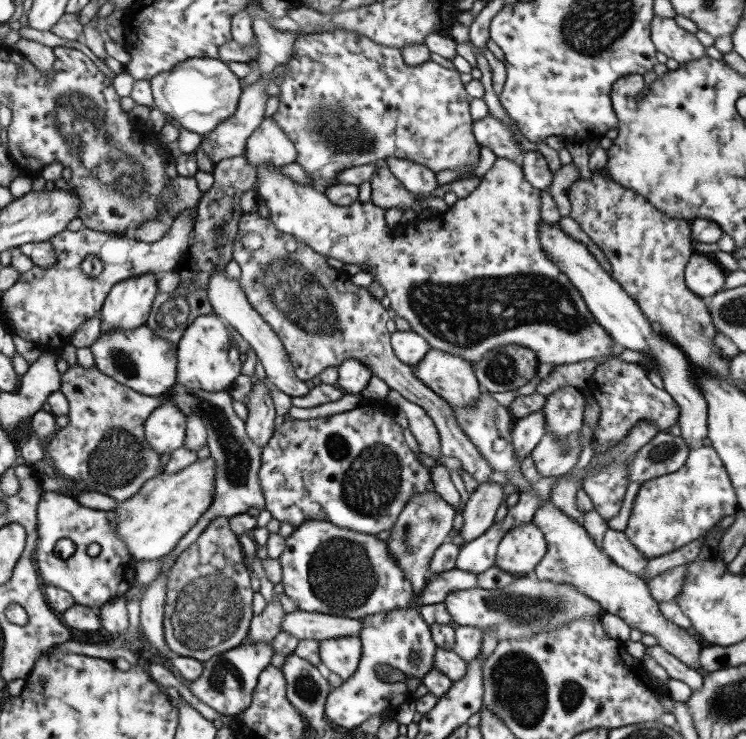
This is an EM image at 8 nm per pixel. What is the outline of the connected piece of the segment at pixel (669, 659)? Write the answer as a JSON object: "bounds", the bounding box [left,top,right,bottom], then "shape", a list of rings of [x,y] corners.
{"bounds":[645,646,702,691],"shape":[[[645,646],[645,653],[655,660],[659,666],[663,667],[669,679],[681,680],[692,691],[701,690],[702,675],[698,671],[691,669],[675,656],[671,656],[669,652],[665,652],[665,650],[657,646]]]}

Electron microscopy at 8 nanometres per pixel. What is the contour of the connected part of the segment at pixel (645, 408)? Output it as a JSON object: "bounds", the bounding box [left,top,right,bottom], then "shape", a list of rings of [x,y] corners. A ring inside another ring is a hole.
{"bounds":[589,357,679,458],"shape":[[[618,357],[600,362],[593,370],[591,377],[595,388],[589,391],[590,396],[599,404],[599,419],[591,435],[592,458],[609,452],[619,444],[631,428],[639,422],[651,422],[657,433],[664,432],[671,424],[677,422],[679,409],[677,403],[663,389],[655,387],[647,378],[647,369],[637,363],[625,362]]]}

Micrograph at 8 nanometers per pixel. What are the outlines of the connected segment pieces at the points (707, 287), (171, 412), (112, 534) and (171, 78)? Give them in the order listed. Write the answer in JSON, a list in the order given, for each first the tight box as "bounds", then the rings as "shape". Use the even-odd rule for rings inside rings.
[{"bounds":[684,251,726,298],"shape":[[[693,251],[684,267],[685,286],[700,298],[711,297],[723,287],[726,274],[710,255]]]},{"bounds":[143,402,185,455],"shape":[[[163,402],[151,411],[143,423],[145,440],[162,455],[183,446],[185,438],[185,415],[169,402]]]},{"bounds":[33,492,135,609],"shape":[[[42,492],[40,500],[36,507],[37,518],[36,524],[36,548],[33,557],[38,564],[39,576],[43,580],[43,584],[51,585],[64,591],[67,591],[71,596],[74,604],[85,606],[91,609],[100,608],[103,604],[113,600],[117,596],[125,594],[130,588],[135,579],[134,560],[127,551],[127,546],[116,536],[116,515],[111,510],[99,511],[85,506],[79,505],[74,500],[74,495],[64,492]],[[59,538],[67,538],[73,542],[75,552],[71,554],[71,558],[61,560],[53,554],[53,544]],[[89,544],[97,544],[99,553],[96,556],[87,555],[87,546]]]},{"bounds":[149,58,242,135],"shape":[[[189,58],[149,80],[152,107],[172,117],[184,130],[204,135],[233,116],[242,91],[240,79],[216,58]]]}]

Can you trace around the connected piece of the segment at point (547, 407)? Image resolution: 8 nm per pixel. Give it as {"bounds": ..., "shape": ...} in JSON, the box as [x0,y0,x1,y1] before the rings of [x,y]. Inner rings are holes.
{"bounds":[541,385,583,437],"shape":[[[561,385],[545,398],[541,411],[545,415],[545,432],[557,437],[567,437],[567,434],[579,432],[583,423],[583,393],[571,385]]]}

